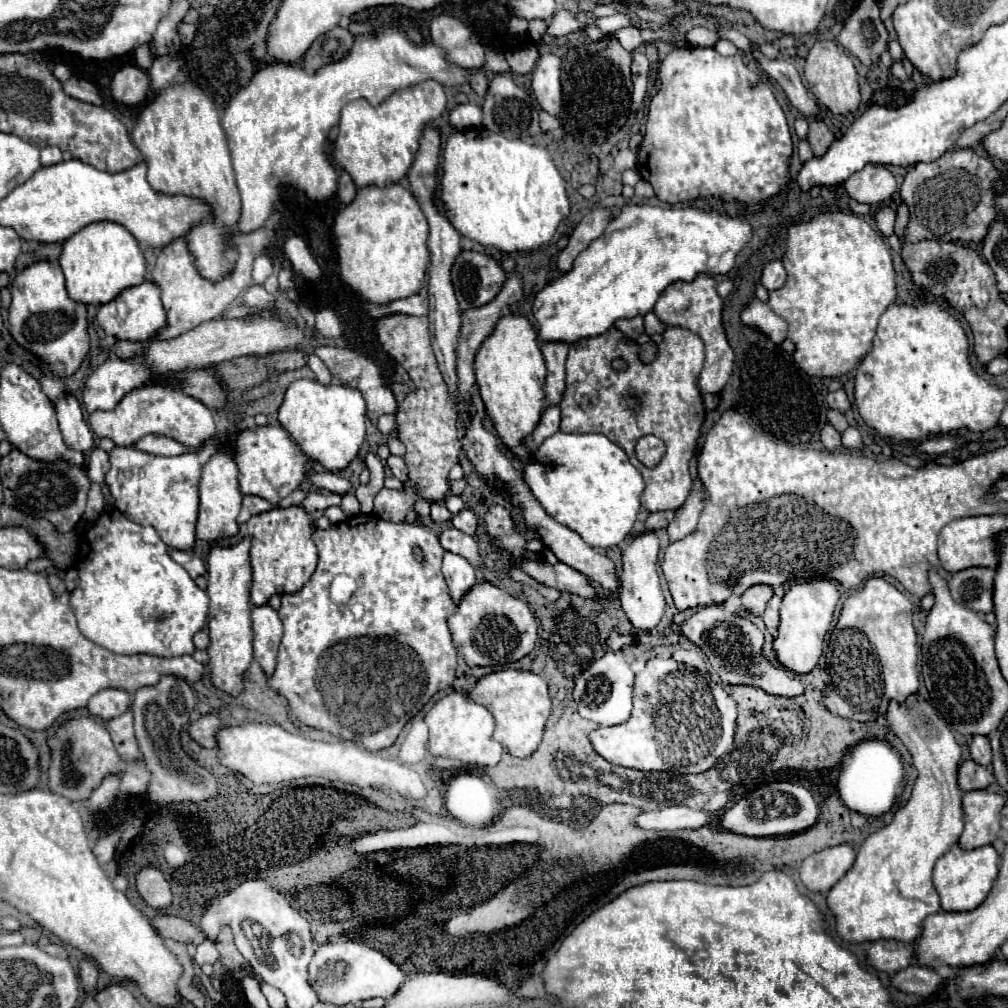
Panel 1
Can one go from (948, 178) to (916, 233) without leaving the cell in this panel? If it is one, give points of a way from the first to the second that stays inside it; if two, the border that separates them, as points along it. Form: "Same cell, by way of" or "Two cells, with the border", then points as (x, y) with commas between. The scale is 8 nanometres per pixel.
Same cell, by way of (924, 204)

